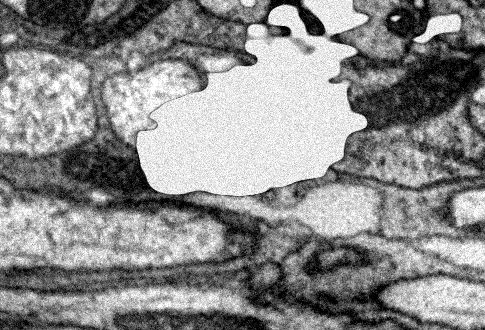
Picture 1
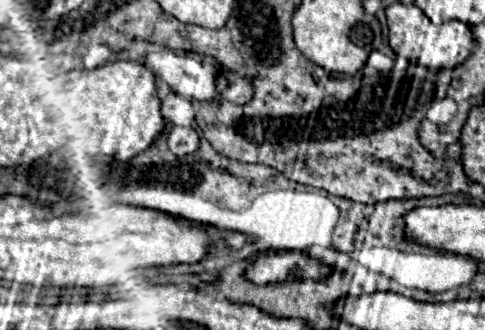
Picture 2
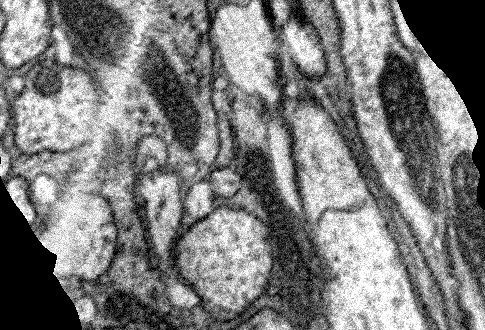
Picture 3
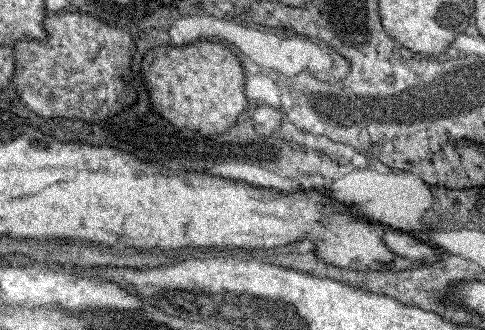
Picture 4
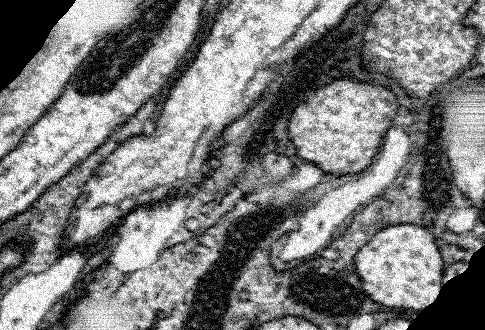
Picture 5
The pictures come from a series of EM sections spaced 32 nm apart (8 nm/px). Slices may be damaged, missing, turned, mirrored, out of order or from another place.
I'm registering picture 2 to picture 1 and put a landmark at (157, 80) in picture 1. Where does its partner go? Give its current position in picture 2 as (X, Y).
(115, 79)

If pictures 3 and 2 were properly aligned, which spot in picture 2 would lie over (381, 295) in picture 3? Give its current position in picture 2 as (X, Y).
(21, 252)

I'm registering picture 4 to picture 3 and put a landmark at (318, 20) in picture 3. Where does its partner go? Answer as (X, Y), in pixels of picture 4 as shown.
(371, 276)

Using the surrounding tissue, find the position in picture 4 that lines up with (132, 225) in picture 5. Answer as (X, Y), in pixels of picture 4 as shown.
(391, 211)

